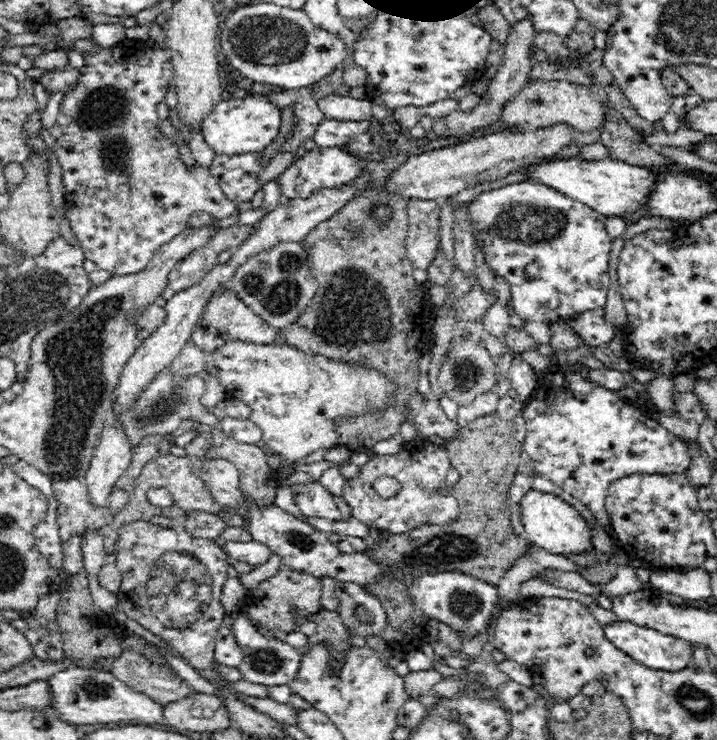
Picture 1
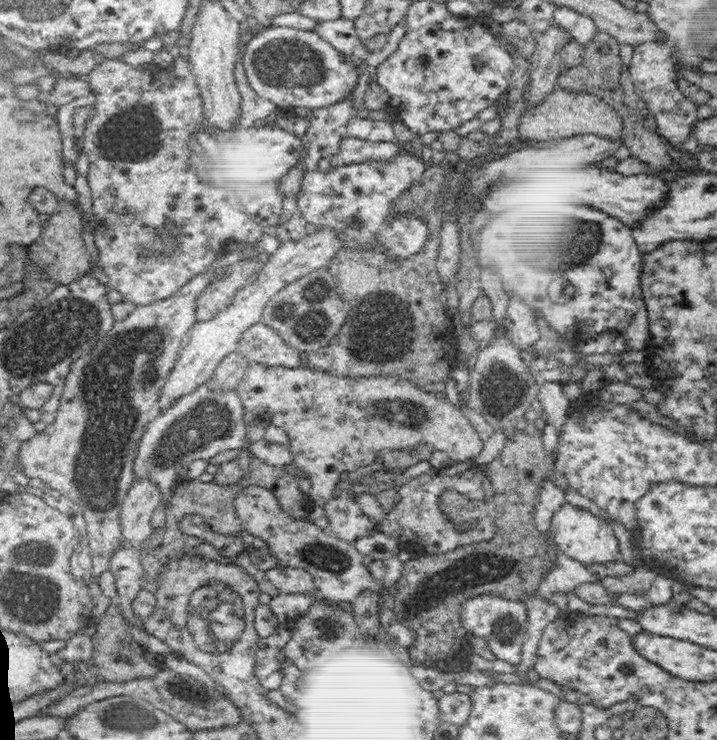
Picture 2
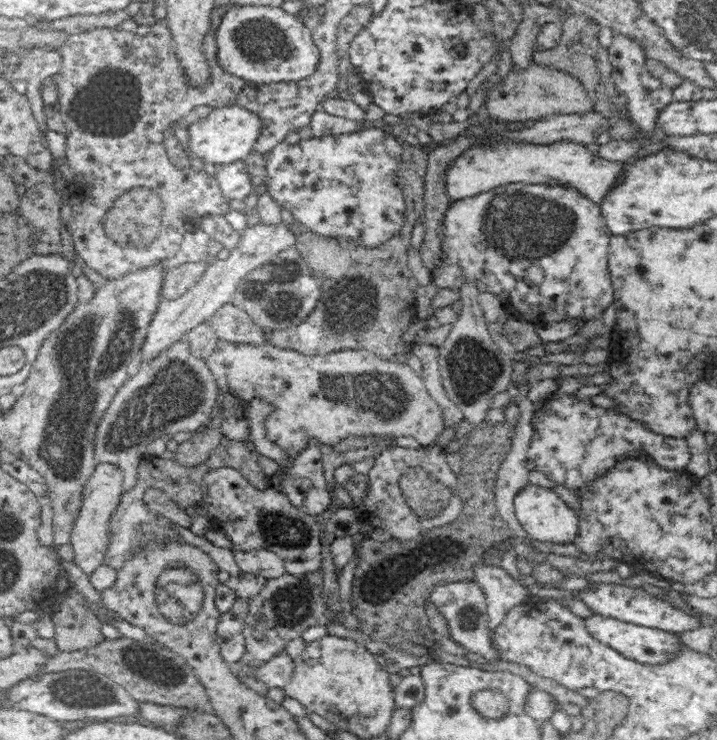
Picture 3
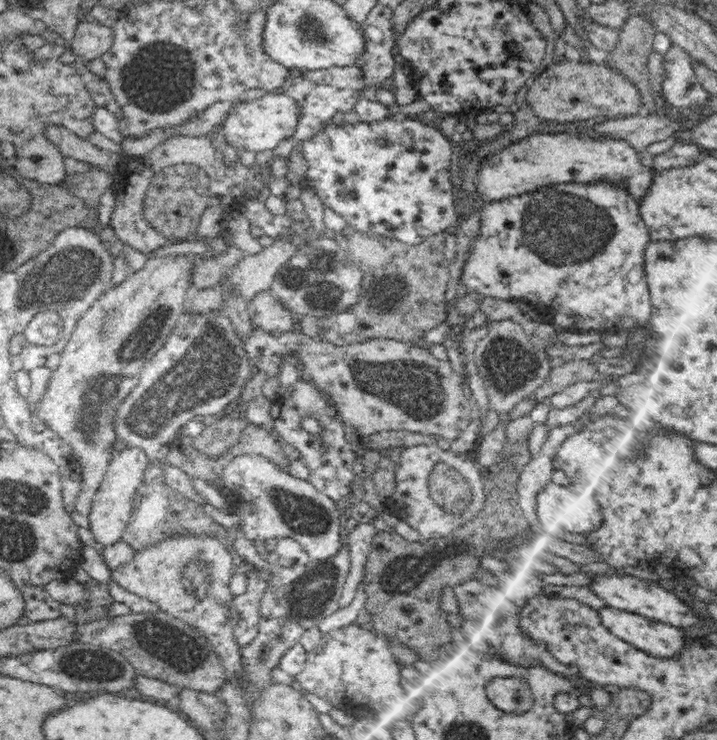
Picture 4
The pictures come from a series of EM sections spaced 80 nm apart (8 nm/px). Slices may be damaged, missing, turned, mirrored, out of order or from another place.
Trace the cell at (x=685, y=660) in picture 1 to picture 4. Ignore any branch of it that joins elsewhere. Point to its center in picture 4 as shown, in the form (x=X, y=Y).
(x=658, y=639)

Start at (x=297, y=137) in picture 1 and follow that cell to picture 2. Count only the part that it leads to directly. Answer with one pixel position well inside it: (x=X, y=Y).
(x=321, y=132)

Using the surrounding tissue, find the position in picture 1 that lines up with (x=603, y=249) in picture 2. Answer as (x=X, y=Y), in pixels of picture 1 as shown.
(x=575, y=233)

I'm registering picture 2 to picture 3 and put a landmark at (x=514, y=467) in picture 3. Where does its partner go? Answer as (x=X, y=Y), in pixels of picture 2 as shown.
(x=548, y=484)

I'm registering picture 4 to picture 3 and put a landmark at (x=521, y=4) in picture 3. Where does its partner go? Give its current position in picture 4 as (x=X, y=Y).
(x=576, y=7)

